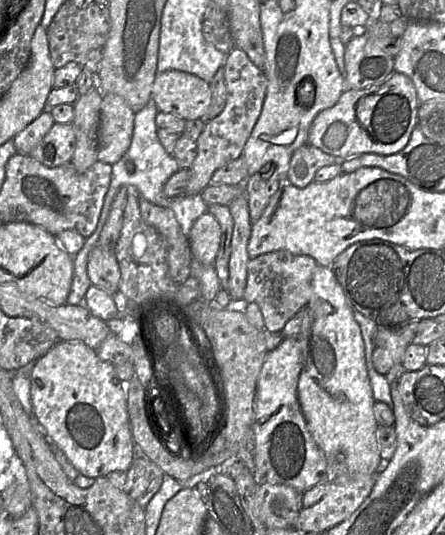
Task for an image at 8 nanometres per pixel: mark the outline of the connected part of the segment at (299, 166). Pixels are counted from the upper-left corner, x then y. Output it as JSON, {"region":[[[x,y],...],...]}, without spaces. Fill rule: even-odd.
{"region":[[[306,143],[292,154],[285,182],[305,188],[313,181],[319,169],[337,164],[339,161],[337,157]]]}

